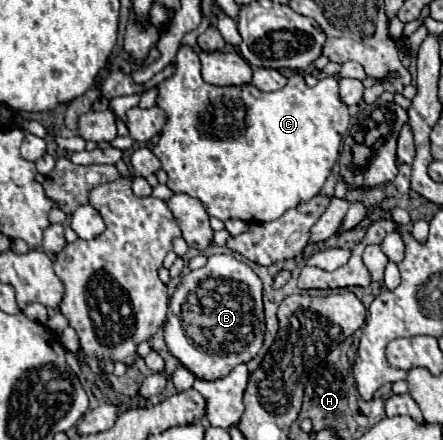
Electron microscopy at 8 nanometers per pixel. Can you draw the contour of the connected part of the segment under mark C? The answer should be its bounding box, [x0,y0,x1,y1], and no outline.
[152,47,350,223]

